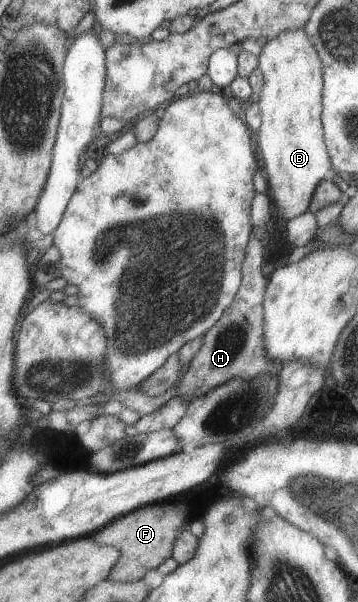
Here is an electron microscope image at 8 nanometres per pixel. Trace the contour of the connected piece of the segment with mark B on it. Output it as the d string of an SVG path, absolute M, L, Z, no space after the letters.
M304 27L285 31L269 39L258 56L258 67L264 74L263 88L260 90L258 105L262 118L261 126L256 130L257 151L263 158L263 168L267 172L267 194L271 196L275 208L275 226L284 224L303 214L317 188L325 178L332 177L332 166L325 144L322 125L322 92L324 76L322 62Z

